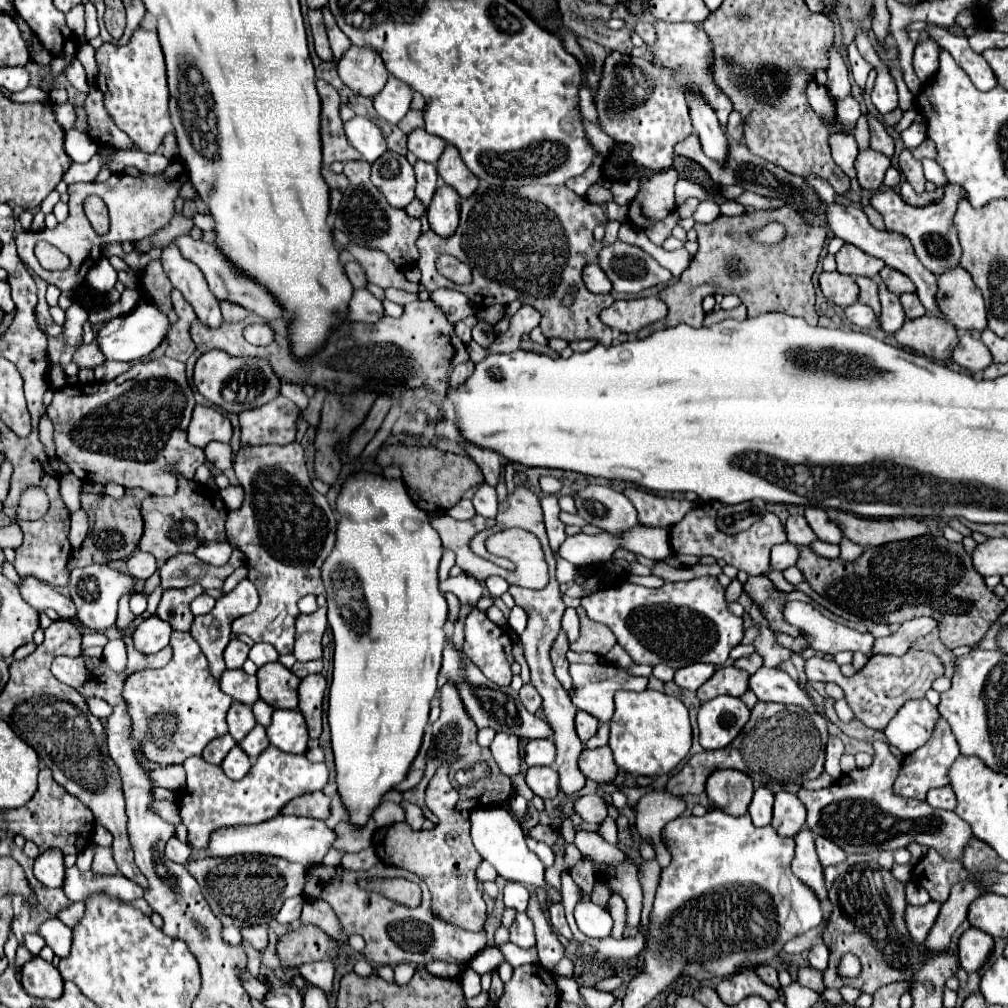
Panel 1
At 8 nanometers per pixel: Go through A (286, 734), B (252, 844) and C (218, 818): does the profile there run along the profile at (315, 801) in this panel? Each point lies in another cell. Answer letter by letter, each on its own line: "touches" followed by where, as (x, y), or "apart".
A: apart
B: touches (303, 816)
C: touches (298, 796)

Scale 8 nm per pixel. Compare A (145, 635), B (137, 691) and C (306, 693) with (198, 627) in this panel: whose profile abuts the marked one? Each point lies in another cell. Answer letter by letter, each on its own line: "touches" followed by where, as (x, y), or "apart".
A: apart
B: touches (204, 656)
C: apart

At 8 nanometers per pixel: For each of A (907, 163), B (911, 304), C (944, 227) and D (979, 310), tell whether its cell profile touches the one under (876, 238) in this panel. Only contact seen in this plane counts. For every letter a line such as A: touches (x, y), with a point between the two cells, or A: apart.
A: apart
B: touches (921, 303)
C: touches (914, 251)
D: touches (936, 295)

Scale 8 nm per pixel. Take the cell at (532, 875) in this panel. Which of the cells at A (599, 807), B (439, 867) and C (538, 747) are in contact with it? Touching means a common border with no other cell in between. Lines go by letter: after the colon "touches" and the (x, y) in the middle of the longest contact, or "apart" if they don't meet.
A: apart
B: touches (472, 841)
C: apart

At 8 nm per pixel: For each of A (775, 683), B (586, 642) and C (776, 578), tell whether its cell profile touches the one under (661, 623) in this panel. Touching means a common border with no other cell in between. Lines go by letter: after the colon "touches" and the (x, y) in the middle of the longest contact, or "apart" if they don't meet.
A: apart
B: touches (599, 622)
C: apart

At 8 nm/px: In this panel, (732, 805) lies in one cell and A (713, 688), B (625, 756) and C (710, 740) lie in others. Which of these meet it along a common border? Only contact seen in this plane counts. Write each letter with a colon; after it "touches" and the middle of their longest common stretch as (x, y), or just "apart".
A: apart
B: apart
C: apart

